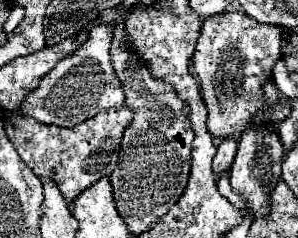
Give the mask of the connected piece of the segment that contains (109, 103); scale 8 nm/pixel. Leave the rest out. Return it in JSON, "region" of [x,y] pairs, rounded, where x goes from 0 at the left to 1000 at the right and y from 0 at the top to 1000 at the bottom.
{"region":[[[322,84],[322,101],[302,109],[302,160],[242,235],[201,252],[154,328],[141,328],[134,361],[74,429],[67,479],[107,487],[141,521],[242,538],[248,521],[309,496],[349,454],[409,445],[423,403],[369,261],[369,176],[376,109],[349,109],[349,92]]]}

